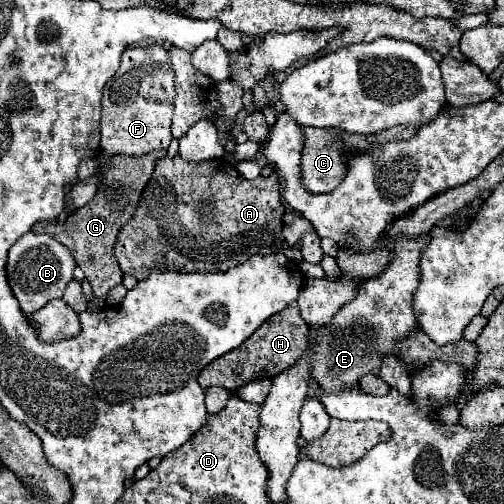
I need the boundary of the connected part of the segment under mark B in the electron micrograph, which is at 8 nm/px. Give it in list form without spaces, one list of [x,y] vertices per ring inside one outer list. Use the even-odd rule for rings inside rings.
[[[27,232],[9,250],[7,278],[9,278],[15,298],[19,300],[19,306],[25,314],[33,314],[35,310],[43,308],[49,300],[61,298],[69,280],[73,280],[73,270],[75,270],[73,254],[63,244],[59,244],[57,240],[53,240],[47,234]]]

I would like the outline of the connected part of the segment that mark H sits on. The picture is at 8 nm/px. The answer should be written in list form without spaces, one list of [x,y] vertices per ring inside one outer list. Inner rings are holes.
[[[293,302],[293,304],[289,304],[289,308],[275,314],[273,318],[269,318],[249,340],[245,340],[243,346],[227,352],[225,356],[219,356],[209,366],[205,366],[201,370],[197,382],[201,384],[201,388],[221,386],[221,388],[227,388],[229,392],[235,392],[253,380],[273,378],[279,372],[287,370],[295,360],[299,360],[299,356],[307,348],[307,334],[309,334],[309,326],[299,316],[297,302]]]

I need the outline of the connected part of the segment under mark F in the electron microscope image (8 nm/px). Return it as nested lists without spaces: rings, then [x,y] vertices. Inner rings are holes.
[[[163,46],[127,48],[121,66],[103,90],[101,152],[143,156],[153,150],[167,150],[171,142],[171,118],[175,104],[175,76],[169,66],[169,52]]]

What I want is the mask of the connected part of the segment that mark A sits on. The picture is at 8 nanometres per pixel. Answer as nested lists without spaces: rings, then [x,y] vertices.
[[[179,154],[173,158],[157,160],[155,172],[141,196],[133,220],[129,220],[115,244],[115,258],[123,274],[131,274],[137,280],[145,280],[149,270],[161,268],[171,272],[227,272],[233,266],[239,266],[253,254],[275,254],[277,248],[285,246],[281,234],[283,224],[277,214],[283,214],[285,206],[281,202],[281,178],[279,174],[259,176],[255,180],[245,180],[233,164],[225,158],[187,162]]]

